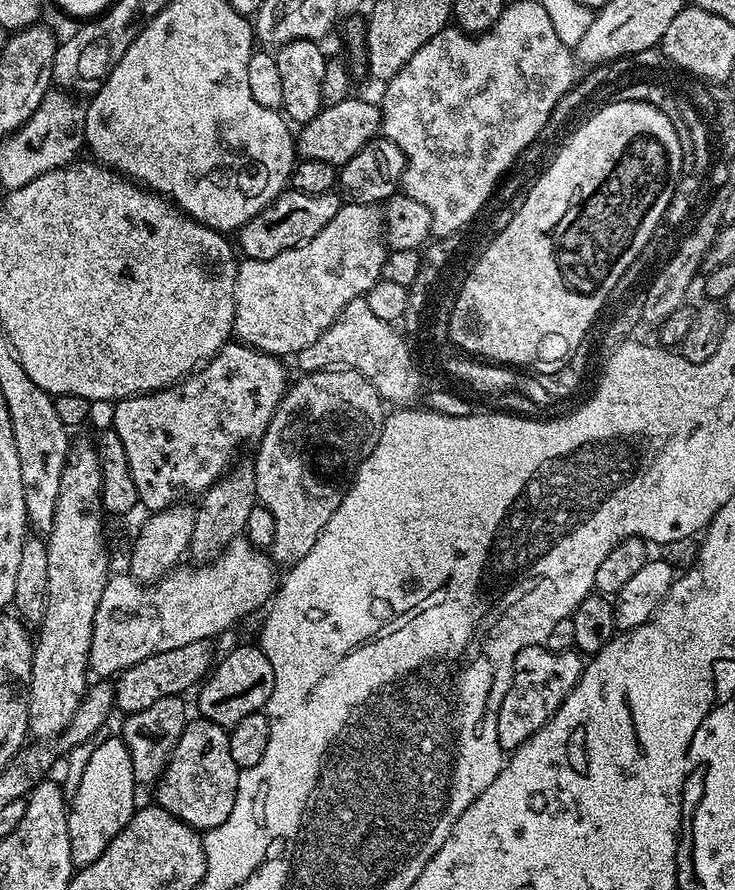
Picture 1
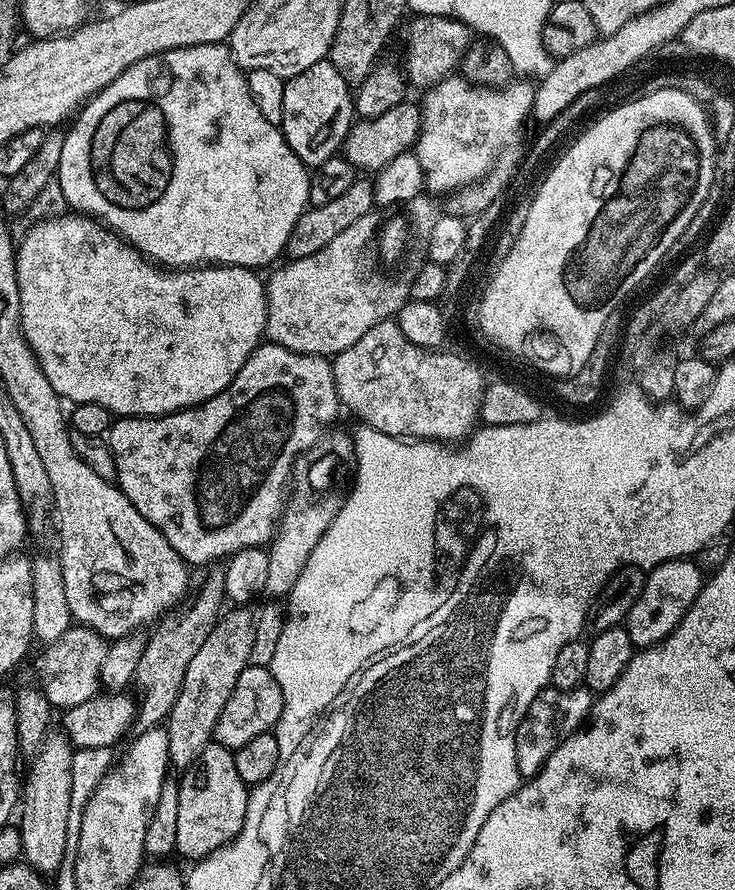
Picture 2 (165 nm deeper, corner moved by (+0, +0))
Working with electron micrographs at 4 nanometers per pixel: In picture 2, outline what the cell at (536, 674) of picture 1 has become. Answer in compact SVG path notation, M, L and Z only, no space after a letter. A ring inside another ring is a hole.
M551 686L541 689L528 707L524 720L516 731L516 757L518 758L518 774L521 778L536 776L538 770L558 750L560 743L588 719L588 711L592 709L594 693L591 688L581 686L570 690L558 690Z

